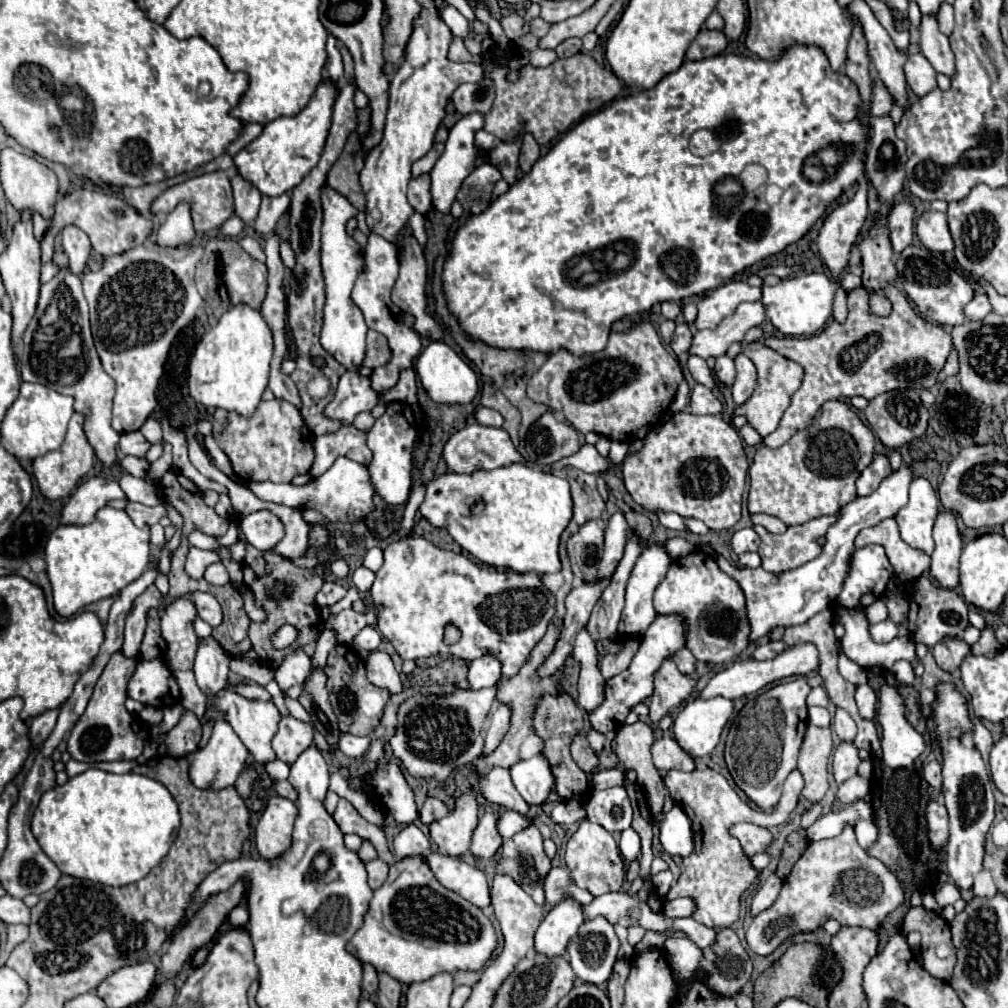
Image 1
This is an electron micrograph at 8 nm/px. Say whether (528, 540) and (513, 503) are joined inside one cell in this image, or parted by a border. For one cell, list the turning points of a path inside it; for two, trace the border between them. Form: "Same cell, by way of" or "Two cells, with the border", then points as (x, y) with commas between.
Same cell, by way of (511, 522)

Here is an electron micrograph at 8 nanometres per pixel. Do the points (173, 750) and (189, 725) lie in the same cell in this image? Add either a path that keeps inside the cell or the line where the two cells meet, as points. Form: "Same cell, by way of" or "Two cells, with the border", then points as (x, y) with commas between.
Same cell, by way of (178, 740)

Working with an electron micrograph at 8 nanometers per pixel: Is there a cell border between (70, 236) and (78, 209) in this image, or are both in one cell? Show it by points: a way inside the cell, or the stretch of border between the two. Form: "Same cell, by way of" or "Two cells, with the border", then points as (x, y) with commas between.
Two cells, with the border (57, 245), (58, 235), (62, 228), (65, 228), (67, 225), (74, 225), (86, 232), (93, 252)

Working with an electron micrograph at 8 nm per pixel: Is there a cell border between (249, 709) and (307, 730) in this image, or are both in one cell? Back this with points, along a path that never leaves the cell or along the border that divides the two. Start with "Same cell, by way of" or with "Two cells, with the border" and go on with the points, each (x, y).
Two cells, with the border (277, 759), (276, 753), (274, 752), (271, 743), (274, 739), (274, 736), (278, 733), (281, 717)

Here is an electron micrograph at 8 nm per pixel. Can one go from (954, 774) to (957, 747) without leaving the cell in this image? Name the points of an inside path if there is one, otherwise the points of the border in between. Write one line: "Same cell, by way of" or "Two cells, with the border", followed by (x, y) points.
Same cell, by way of (956, 761)

